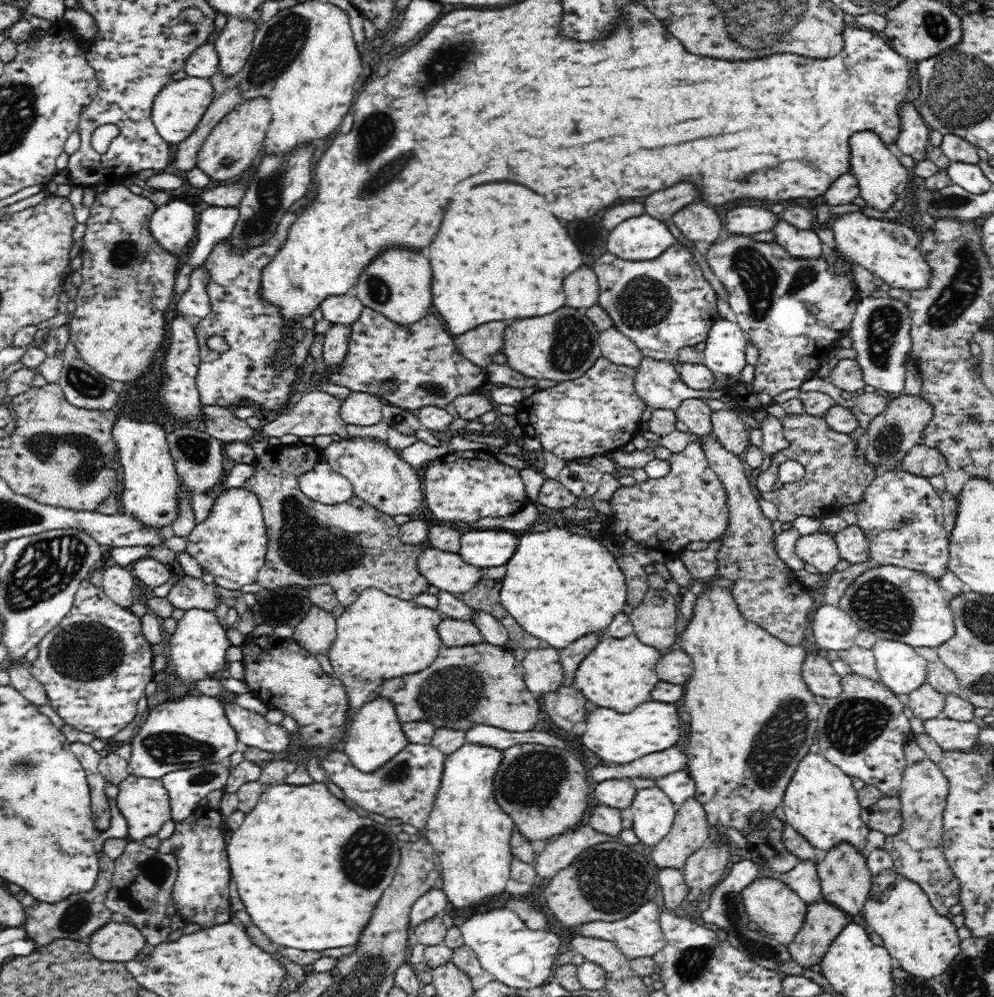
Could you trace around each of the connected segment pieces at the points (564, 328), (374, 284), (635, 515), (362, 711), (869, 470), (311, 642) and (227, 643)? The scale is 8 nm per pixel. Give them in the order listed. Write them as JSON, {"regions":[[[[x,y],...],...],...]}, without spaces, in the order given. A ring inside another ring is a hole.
{"regions":[[[[568,306],[542,318],[516,320],[503,332],[503,352],[508,365],[524,376],[564,382],[584,376],[601,357],[600,331],[585,313],[585,309]]],[[[392,248],[380,258],[375,258],[367,269],[360,273],[353,293],[365,307],[384,315],[395,325],[407,327],[430,314],[430,308],[433,306],[430,280],[432,270],[422,254]]],[[[694,439],[682,452],[672,453],[667,461],[670,470],[664,478],[620,486],[614,492],[608,501],[612,513],[608,515],[605,530],[600,531],[624,573],[626,604],[632,608],[636,608],[652,589],[648,585],[648,565],[681,560],[687,545],[716,541],[728,529],[726,490],[709,465],[703,441]]],[[[382,697],[372,699],[355,712],[354,718],[347,726],[347,736],[344,740],[343,752],[348,756],[349,762],[366,774],[373,773],[392,761],[408,744],[392,701]]],[[[808,414],[788,415],[781,421],[783,424],[783,434],[789,441],[789,446],[781,452],[775,454],[771,459],[770,467],[758,475],[756,487],[761,493],[761,500],[773,502],[778,507],[778,521],[782,521],[784,525],[791,525],[798,516],[808,516],[822,520],[824,518],[838,514],[848,505],[858,505],[862,501],[864,492],[870,483],[873,482],[874,467],[868,465],[868,462],[862,461],[856,457],[856,444],[849,434],[832,430],[827,423],[825,417],[814,417]],[[788,460],[796,460],[805,468],[805,475],[802,480],[794,483],[782,483],[780,488],[776,488],[778,484],[778,466],[782,462]]],[[[313,604],[302,622],[293,629],[292,636],[298,645],[314,657],[318,654],[328,656],[336,637],[337,622],[334,620],[334,616]]],[[[190,609],[184,612],[184,618],[178,622],[175,632],[170,636],[170,660],[172,660],[175,682],[167,691],[169,694],[200,694],[196,682],[213,678],[219,670],[226,670],[228,660],[226,652],[233,646],[227,635],[226,626],[219,622],[214,612],[202,609]]]]}

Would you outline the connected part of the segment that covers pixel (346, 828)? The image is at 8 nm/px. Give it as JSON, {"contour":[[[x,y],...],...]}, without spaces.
{"contour":[[[314,782],[309,785],[289,785],[286,783],[270,785],[261,795],[260,802],[256,808],[246,816],[244,824],[235,829],[234,836],[228,844],[228,860],[232,868],[232,878],[238,884],[240,898],[252,918],[252,922],[276,944],[277,947],[295,948],[298,950],[328,950],[328,948],[340,948],[340,946],[352,946],[358,942],[358,938],[367,927],[372,916],[372,908],[377,905],[382,892],[390,886],[400,860],[400,841],[398,840],[397,829],[370,820],[370,817],[362,817],[356,810],[346,806],[340,798],[336,798],[328,786],[322,782]]]}

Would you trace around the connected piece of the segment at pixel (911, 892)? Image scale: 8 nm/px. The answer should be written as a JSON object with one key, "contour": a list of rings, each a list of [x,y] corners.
{"contour":[[[868,849],[865,859],[872,875],[872,882],[869,897],[860,913],[859,920],[869,930],[882,937],[883,947],[889,952],[891,958],[898,960],[900,968],[905,972],[925,980],[939,979],[959,955],[962,940],[958,937],[958,928],[952,923],[951,917],[944,917],[936,912],[928,895],[920,888],[920,885],[896,873],[892,857],[886,849]]]}

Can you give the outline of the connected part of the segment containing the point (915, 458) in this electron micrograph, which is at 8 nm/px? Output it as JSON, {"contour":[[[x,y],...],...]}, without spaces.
{"contour":[[[920,444],[910,449],[903,458],[901,468],[906,472],[930,479],[942,475],[947,467],[945,456],[938,449]]]}

